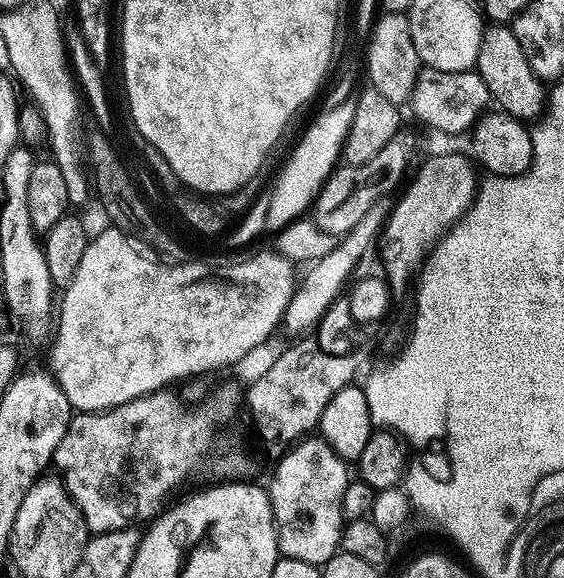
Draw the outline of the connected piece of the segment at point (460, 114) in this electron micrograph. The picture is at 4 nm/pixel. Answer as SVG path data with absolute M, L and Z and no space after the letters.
M420 69L419 78L409 99L409 107L427 126L440 130L443 134L459 134L462 130L470 131L492 101L491 93L485 88L485 80L475 70L465 72L441 72L440 70Z

